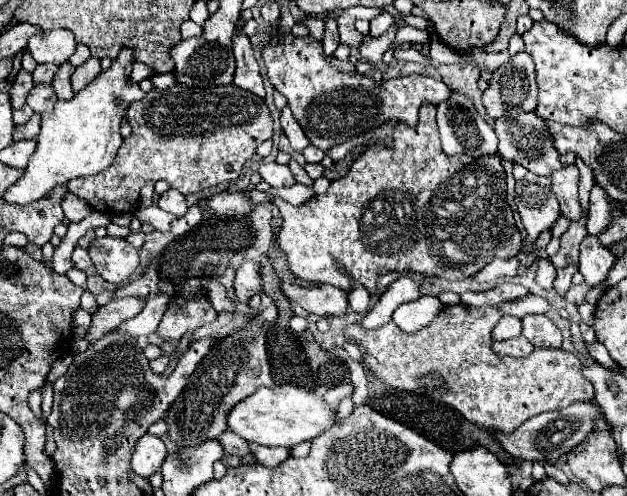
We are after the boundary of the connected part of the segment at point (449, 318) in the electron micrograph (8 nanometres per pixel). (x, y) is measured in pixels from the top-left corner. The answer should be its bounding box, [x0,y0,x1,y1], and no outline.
[345,304,595,434]

